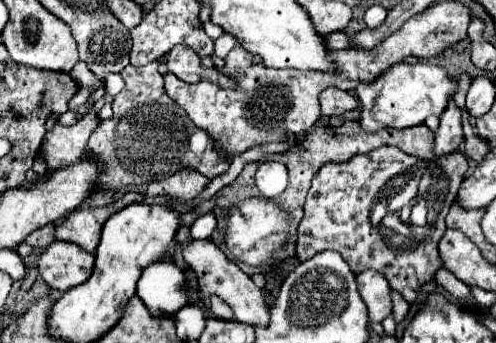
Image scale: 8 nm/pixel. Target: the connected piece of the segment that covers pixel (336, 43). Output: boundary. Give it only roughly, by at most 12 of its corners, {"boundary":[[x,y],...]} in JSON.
{"boundary":[[343,32],[325,36],[331,50],[349,48],[349,36]]}

